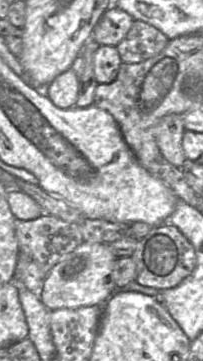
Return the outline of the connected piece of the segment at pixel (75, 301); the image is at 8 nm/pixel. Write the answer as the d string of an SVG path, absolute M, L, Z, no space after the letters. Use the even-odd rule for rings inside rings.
M83 242L59 261L46 275L39 298L48 310L103 305L116 287L112 271L116 258L108 244Z

